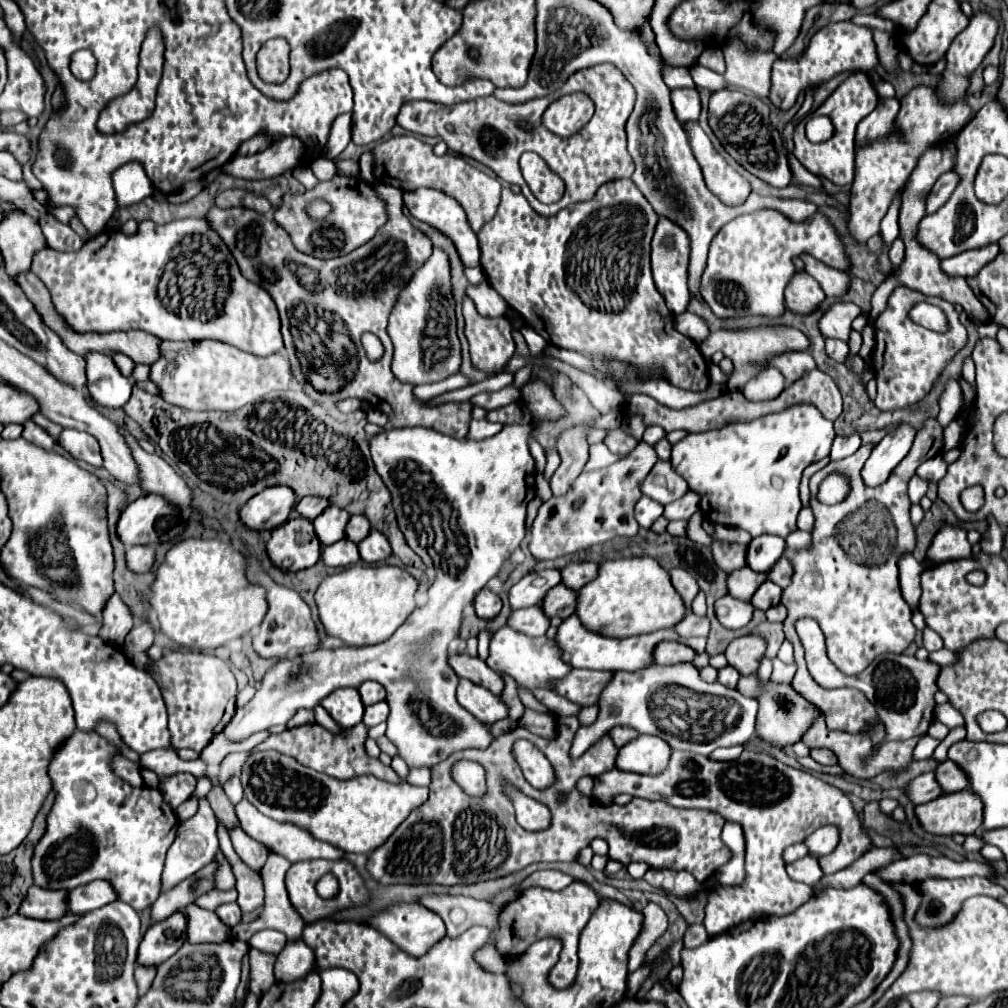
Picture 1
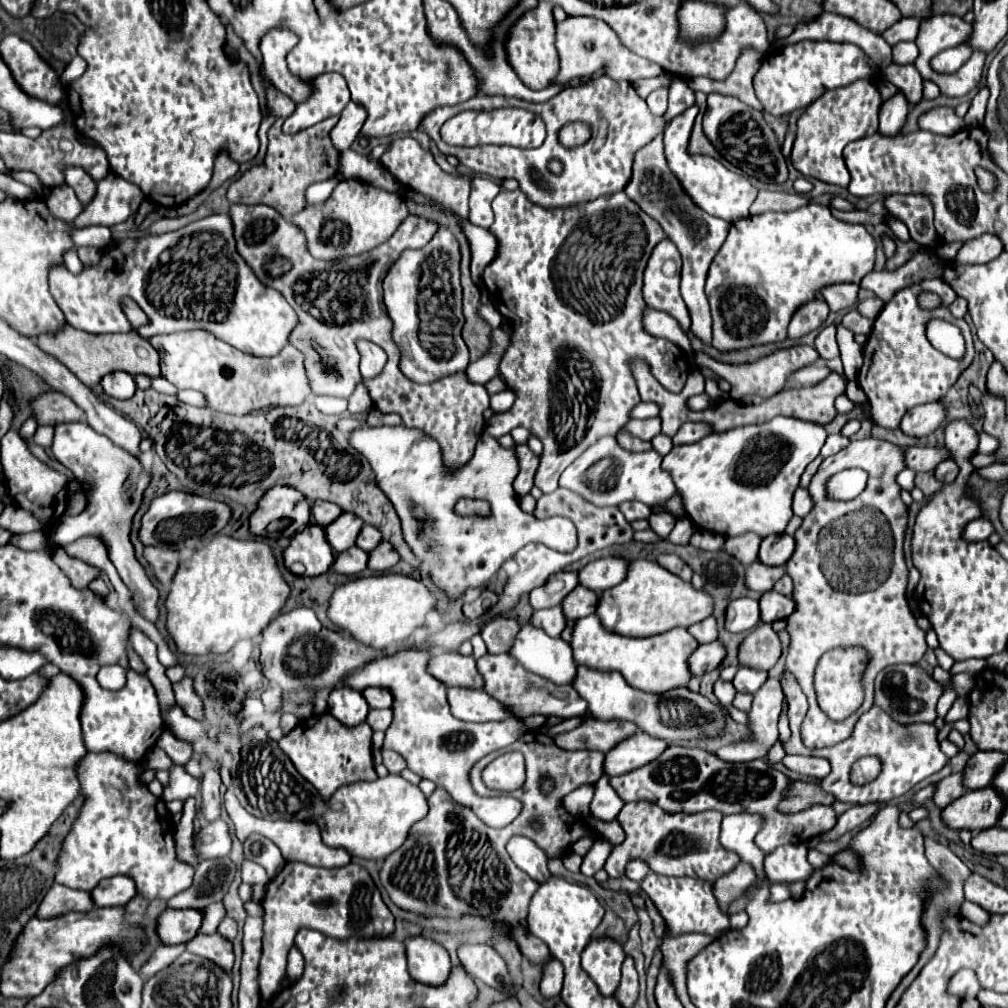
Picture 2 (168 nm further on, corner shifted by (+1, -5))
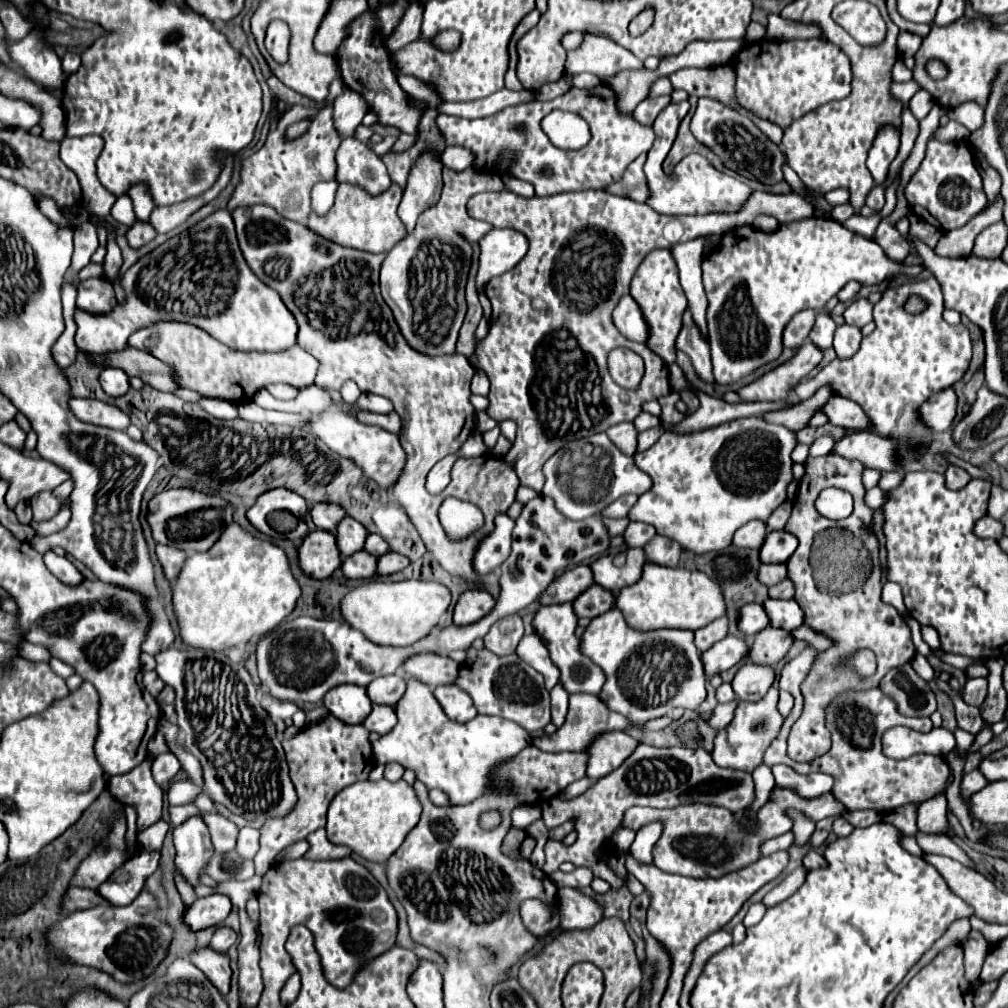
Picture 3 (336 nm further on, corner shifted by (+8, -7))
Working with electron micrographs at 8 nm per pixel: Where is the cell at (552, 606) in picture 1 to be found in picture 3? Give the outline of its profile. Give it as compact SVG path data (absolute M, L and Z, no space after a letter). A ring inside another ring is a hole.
M592 585L588 587L576 601L574 601L574 609L576 609L576 615L578 617L588 617L588 619L594 619L606 611L610 611L614 607L614 593L604 589L602 585Z

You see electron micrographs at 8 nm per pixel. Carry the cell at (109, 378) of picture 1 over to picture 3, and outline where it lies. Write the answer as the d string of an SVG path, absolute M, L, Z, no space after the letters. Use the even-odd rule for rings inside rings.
M104 369L100 375L100 385L102 389L110 395L110 397L118 397L124 395L130 389L128 383L128 375L122 369Z

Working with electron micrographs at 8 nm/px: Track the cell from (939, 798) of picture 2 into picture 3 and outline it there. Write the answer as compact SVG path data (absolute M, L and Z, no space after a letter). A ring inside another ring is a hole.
M976 769L972 773L966 773L962 779L962 797L970 797L972 793L984 789L988 785L988 779Z

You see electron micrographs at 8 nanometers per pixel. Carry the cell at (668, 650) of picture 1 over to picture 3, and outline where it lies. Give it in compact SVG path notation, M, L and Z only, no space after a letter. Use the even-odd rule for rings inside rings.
M728 635L724 641L718 641L712 649L708 649L708 653L702 653L706 675L712 677L716 673L728 671L748 655L748 649L748 643L740 637Z

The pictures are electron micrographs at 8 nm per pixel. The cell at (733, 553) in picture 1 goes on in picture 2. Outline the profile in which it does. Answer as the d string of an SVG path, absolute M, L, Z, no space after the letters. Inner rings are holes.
M739 535L739 537L727 537L723 543L723 551L733 555L741 565L751 565L757 561L761 539L757 535Z

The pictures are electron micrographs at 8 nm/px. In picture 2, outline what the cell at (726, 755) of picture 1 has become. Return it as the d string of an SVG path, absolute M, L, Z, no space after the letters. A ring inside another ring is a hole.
M769 677L763 687L753 695L753 707L749 711L749 729L753 737L749 741L721 747L717 751L717 757L729 763L743 763L763 757L769 747L777 741L777 721L781 713L781 701L783 691L779 679Z

